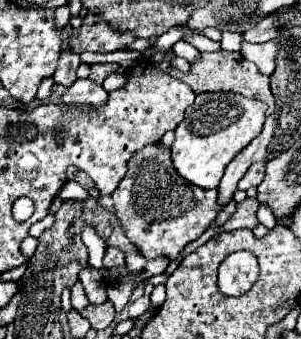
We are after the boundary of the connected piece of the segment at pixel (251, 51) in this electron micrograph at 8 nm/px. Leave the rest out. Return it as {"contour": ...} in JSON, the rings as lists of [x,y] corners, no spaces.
{"contour":[[[280,39],[262,43],[262,45],[252,45],[252,43],[244,43],[242,45],[242,57],[256,63],[258,69],[264,75],[272,75],[274,67],[276,67],[276,57],[278,57],[278,49],[280,49]]]}

